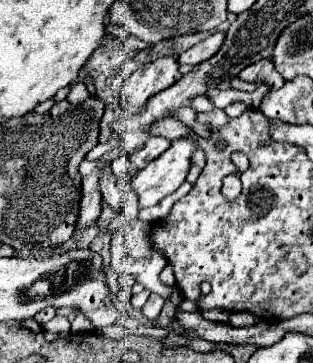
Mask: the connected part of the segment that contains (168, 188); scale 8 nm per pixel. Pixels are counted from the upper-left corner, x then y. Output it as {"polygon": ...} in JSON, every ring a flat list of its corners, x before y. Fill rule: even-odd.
{"polygon":[[177,139,171,147,151,161,145,169,137,171,131,189,139,197,139,207,157,205,165,195,173,193,189,173,189,157,197,149,191,139]]}

